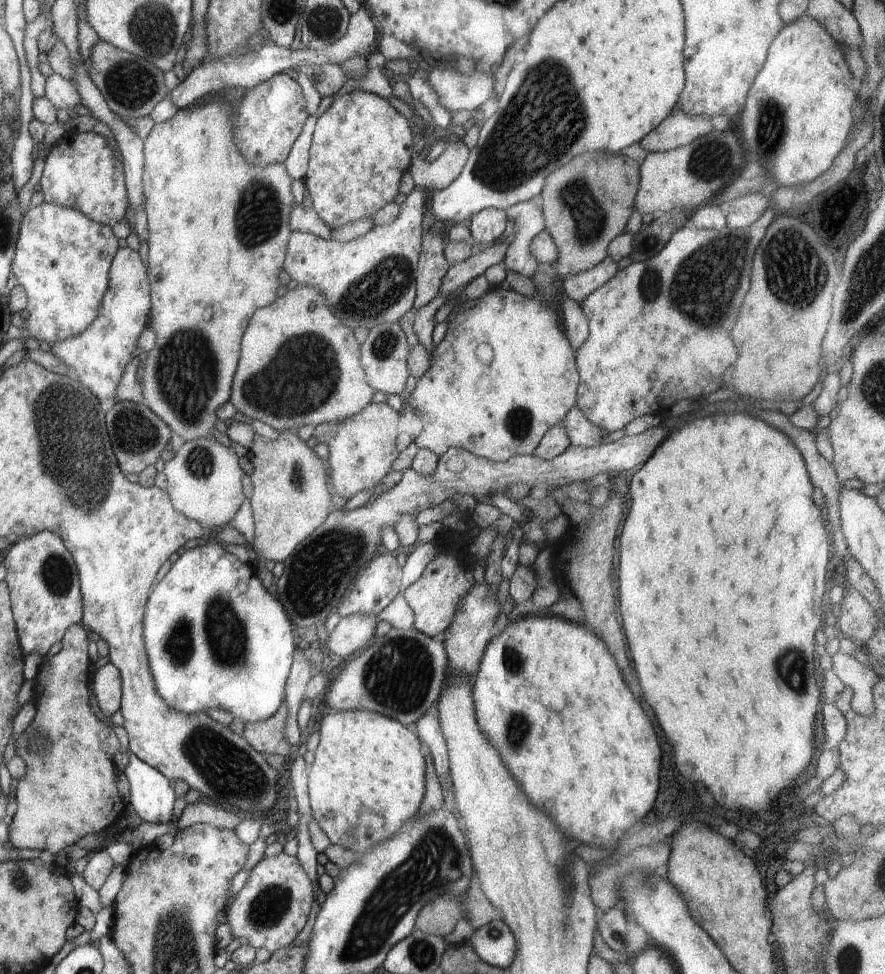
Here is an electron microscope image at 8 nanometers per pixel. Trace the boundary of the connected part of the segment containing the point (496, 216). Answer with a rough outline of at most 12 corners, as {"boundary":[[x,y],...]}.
{"boundary":[[486,207],[468,227],[475,246],[490,244],[506,230],[504,209]]}

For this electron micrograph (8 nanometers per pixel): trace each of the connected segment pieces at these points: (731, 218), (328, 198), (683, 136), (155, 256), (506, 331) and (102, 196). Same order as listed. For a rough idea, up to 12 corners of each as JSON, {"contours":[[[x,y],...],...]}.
{"contours":[[[760,192],[735,198],[727,226],[746,228],[769,208]],[[376,93],[336,98],[302,180],[335,229],[399,194],[416,153]],[[670,113],[639,143],[672,150],[713,129],[710,118]],[[238,104],[143,141],[143,397],[212,437],[252,314],[279,297],[294,179]],[[542,296],[457,314],[409,401],[418,449],[532,455],[577,404]],[[67,130],[45,158],[47,203],[113,227],[129,203],[105,136]]]}

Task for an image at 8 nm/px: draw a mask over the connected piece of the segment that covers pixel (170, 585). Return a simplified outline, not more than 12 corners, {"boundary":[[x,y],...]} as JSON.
{"boundary":[[210,543],[153,584],[157,693],[245,723],[279,709],[294,624]]}

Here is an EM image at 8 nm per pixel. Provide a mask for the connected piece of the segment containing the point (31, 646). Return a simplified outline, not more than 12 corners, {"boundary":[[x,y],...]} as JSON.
{"boundary":[[59,534],[12,545],[7,568],[24,656],[81,623],[78,567]]}

